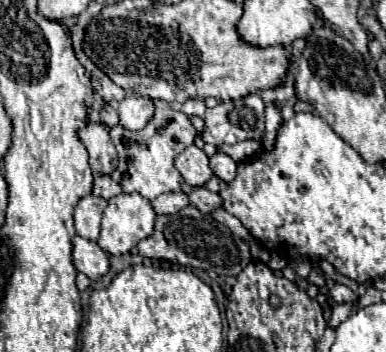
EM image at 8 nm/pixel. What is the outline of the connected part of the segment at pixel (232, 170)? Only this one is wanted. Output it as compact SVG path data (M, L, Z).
M217 152L213 158L211 158L211 170L215 172L215 176L219 176L221 180L225 182L231 182L235 176L237 176L237 162L223 154L223 152Z

